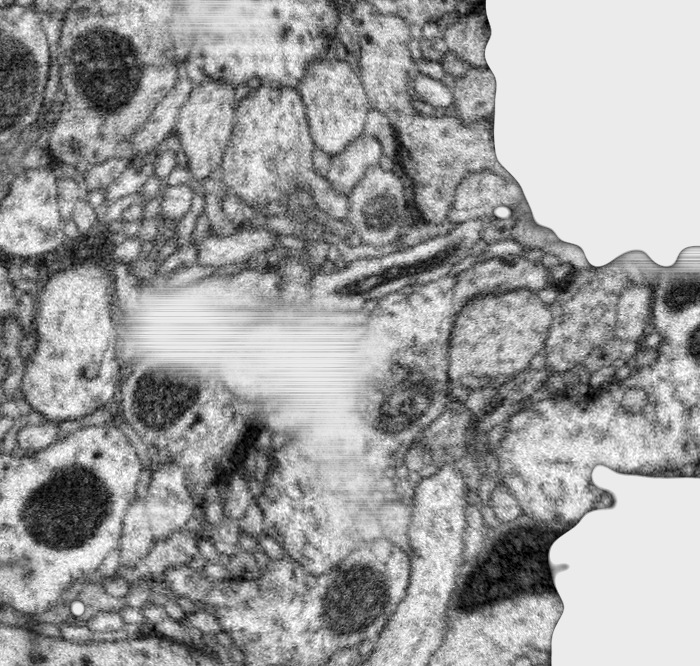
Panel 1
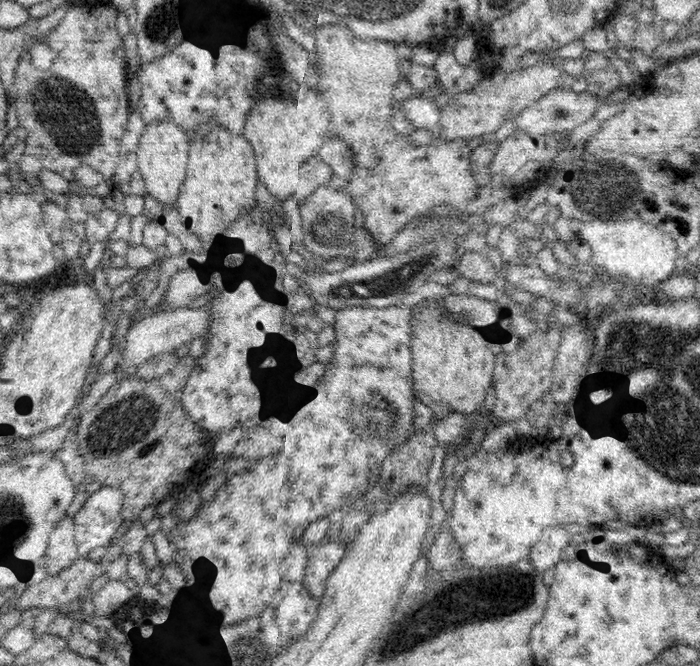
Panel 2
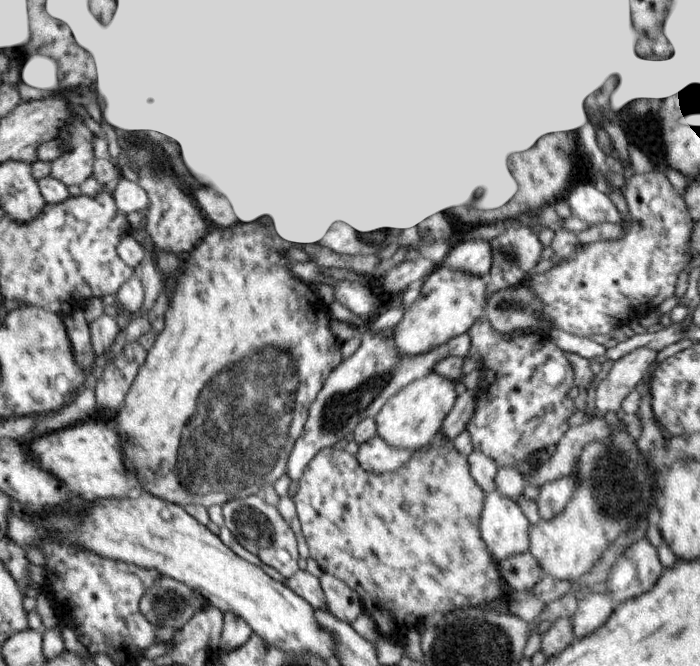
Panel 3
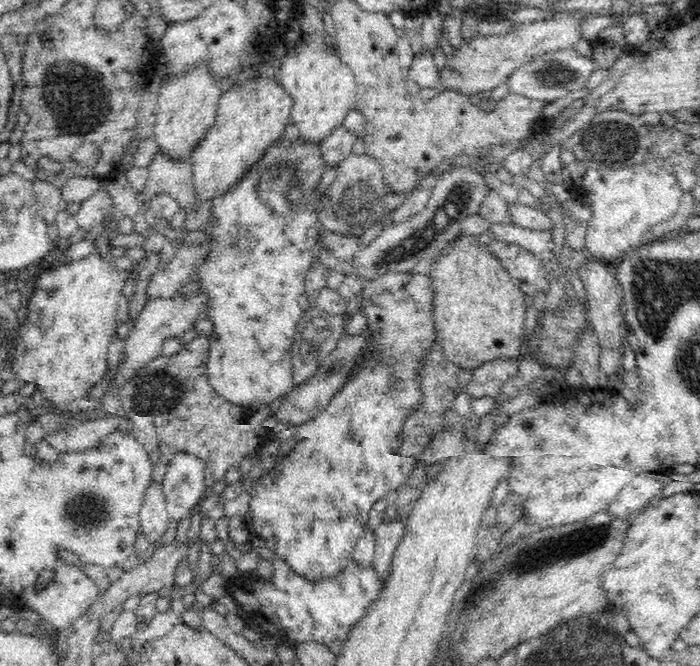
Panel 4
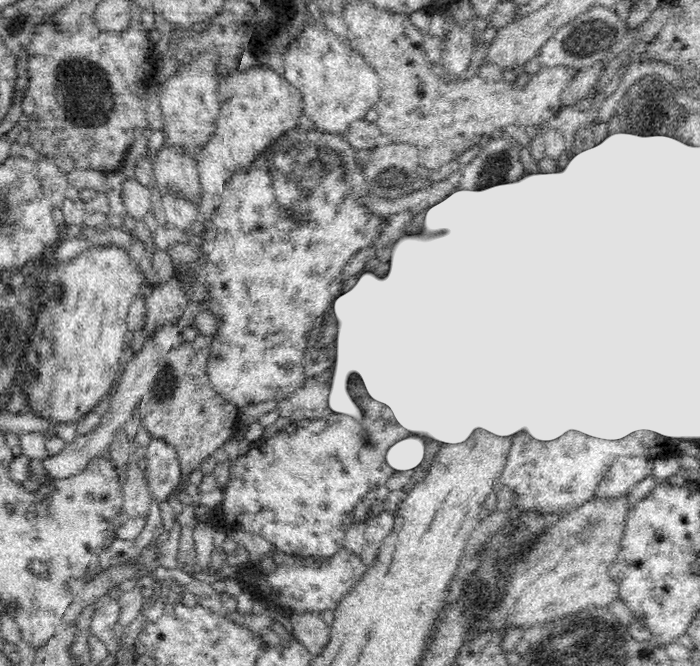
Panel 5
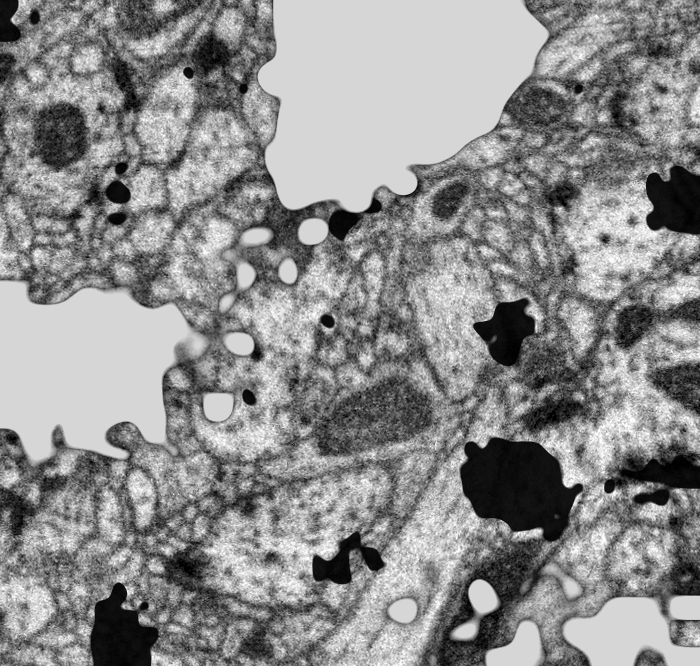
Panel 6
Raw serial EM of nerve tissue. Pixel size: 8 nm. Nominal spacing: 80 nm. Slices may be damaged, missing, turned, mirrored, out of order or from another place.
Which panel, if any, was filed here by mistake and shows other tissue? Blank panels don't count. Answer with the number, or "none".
3

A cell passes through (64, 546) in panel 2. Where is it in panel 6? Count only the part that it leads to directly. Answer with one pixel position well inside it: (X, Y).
(110, 528)

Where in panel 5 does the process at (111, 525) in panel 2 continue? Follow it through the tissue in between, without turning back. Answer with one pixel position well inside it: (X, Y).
(163, 468)

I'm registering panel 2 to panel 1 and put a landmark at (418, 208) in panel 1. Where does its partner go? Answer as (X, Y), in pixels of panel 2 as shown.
(367, 234)

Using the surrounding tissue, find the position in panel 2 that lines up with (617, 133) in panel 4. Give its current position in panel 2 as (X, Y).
(610, 176)

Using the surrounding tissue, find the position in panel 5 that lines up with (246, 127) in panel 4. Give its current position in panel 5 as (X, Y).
(258, 126)

